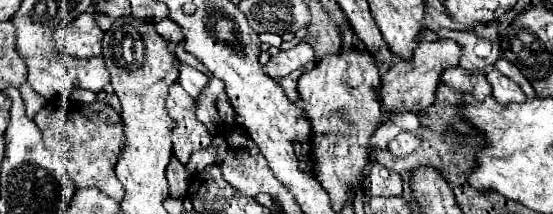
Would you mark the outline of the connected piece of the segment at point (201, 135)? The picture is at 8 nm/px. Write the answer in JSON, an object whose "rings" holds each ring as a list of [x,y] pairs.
{"rings":[[[172,83],[170,87],[170,95],[166,99],[166,111],[176,123],[170,135],[174,155],[180,159],[180,163],[188,163],[192,151],[206,149],[212,143],[212,135],[196,119],[194,99],[176,83]]]}

